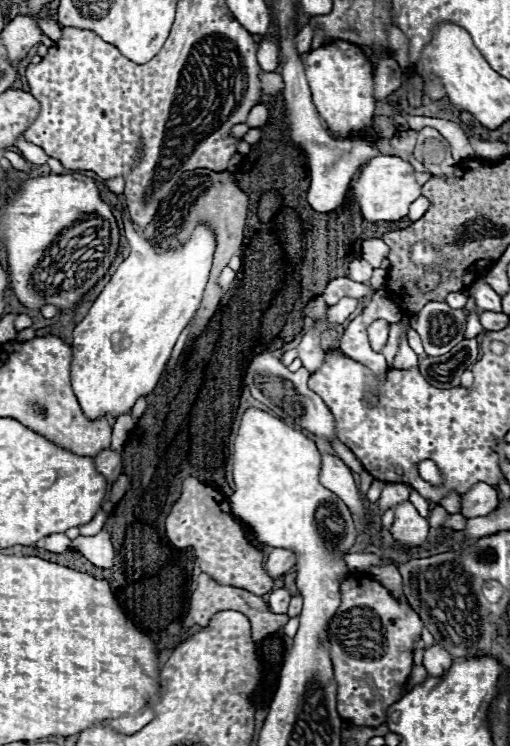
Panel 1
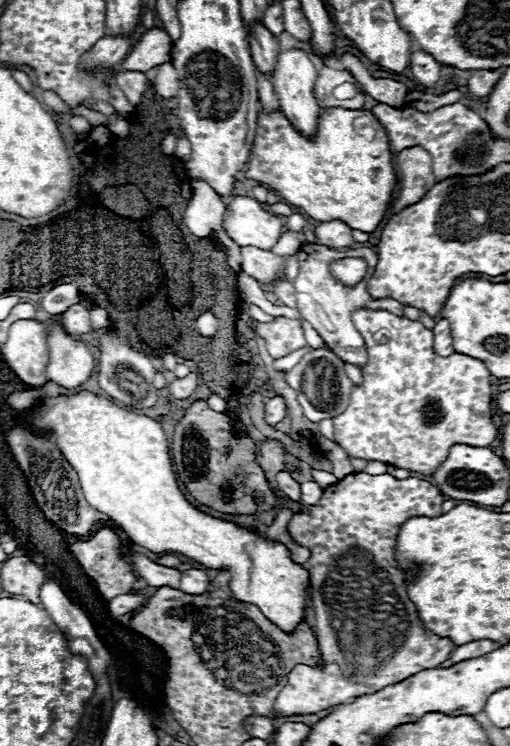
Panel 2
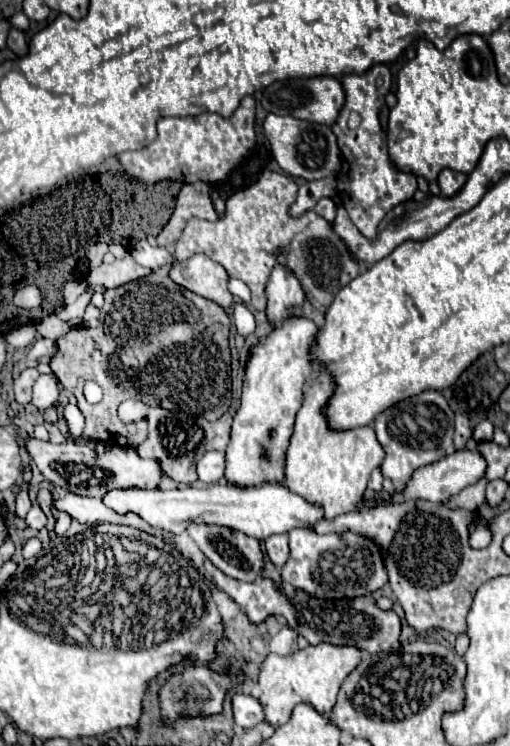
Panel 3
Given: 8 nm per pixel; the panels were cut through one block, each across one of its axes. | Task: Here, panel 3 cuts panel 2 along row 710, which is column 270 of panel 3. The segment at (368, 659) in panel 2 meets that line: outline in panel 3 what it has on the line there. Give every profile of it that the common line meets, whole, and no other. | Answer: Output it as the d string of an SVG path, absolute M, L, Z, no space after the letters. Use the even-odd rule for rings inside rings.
M276 264L276 268L272 270L266 294L268 294L266 312L268 318L274 322L290 318L288 310L292 306L302 306L304 302L304 290L300 286L300 280L284 264Z

